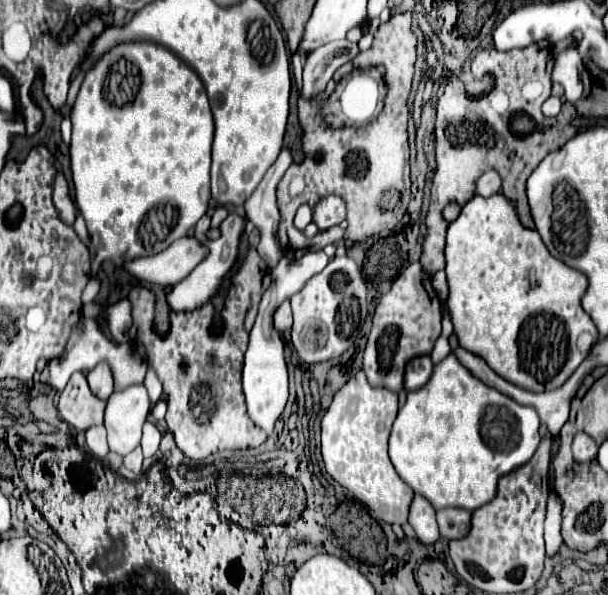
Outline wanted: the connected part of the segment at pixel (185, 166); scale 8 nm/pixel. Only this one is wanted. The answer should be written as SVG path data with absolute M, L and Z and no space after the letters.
M130 42L130 44L120 44L112 48L86 72L86 78L72 106L70 120L72 120L70 168L72 168L74 188L76 188L76 206L86 220L94 250L102 260L110 260L116 266L122 266L124 262L130 262L134 258L158 254L164 248L168 248L174 240L186 236L188 230L194 228L196 222L206 214L208 200L210 200L210 146L214 137L214 119L202 80L192 68L188 68L168 48L152 44L152 42Z

